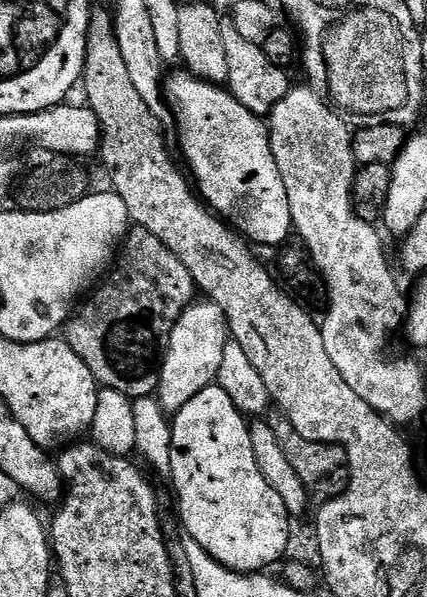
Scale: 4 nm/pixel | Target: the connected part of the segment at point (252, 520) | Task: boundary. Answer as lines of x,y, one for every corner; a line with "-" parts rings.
213,385
202,389
202,393
198,393
194,397
190,397
190,401
186,401
186,405
182,405
182,409
175,412
171,416
170,422
172,425
172,448
170,449
170,469
172,470
170,482
176,490
176,499
180,502
180,511
178,510
178,518
182,524
183,530
186,532
187,538
191,542
202,545
202,549
206,549
206,553
214,557
214,561
221,567
228,567
231,571
241,573
260,573
271,563
276,563
288,551
288,523
290,516
283,504
278,493
271,488
266,477
259,469
258,461
255,460
254,448
251,445
249,424
246,422
245,416
242,414
239,407
234,405
231,397
225,393
219,385

